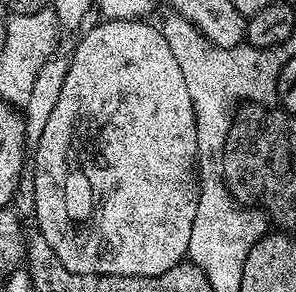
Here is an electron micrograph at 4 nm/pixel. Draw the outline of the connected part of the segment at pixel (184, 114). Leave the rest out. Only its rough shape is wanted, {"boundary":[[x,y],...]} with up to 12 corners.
{"boundary":[[161,27],[77,37],[33,149],[72,274],[187,259],[196,118]]}

